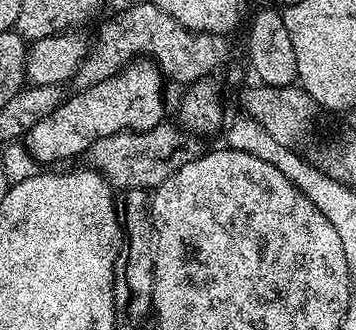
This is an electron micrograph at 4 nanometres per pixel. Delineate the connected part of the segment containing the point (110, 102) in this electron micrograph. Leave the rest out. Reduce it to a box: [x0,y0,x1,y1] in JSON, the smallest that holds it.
[25,60,163,163]

